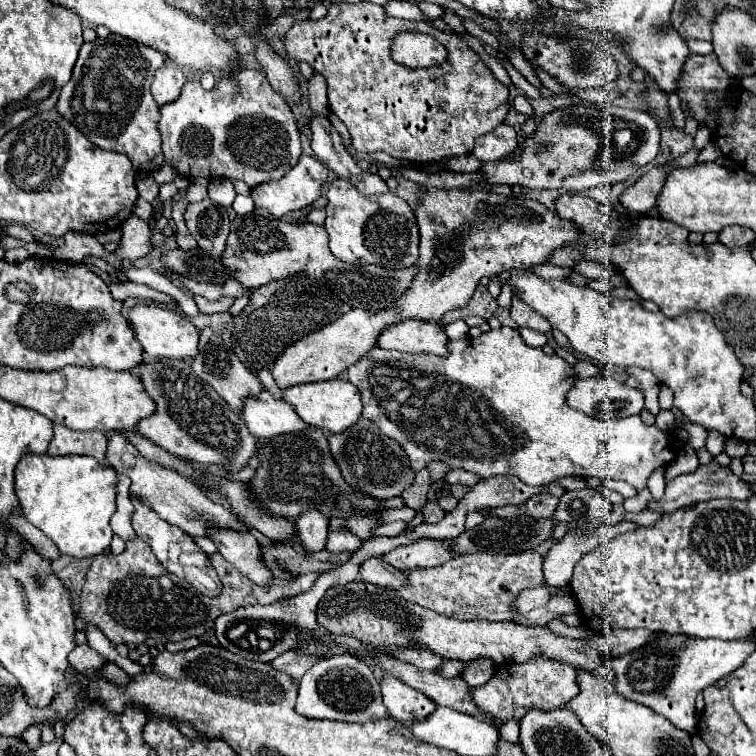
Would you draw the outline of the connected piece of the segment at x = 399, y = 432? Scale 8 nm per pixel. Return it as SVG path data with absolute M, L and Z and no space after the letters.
M513 328L489 330L489 332L483 332L479 338L467 336L467 338L461 338L461 340L449 340L447 348L449 348L449 354L431 356L431 354L407 354L407 352L399 352L399 350L381 350L381 348L375 346L375 350L371 350L371 354L365 354L355 366L349 366L349 370L347 370L347 380L351 384L355 384L359 388L359 392L361 392L363 416L367 420L375 422L379 426L379 430L383 430L383 434L393 438L405 450L405 454L411 460L411 468L415 472L419 472L421 468L427 468L429 462L445 462L451 470L461 468L461 470L467 470L467 472L473 472L473 474L481 476L483 480L499 476L499 474L511 474L511 476L517 476L527 486L545 486L545 484L549 484L553 480L559 480L559 478L565 478L565 476L596 477L600 480L613 478L613 480L625 480L625 482L629 482L631 486L635 486L639 490L639 488L647 486L647 478L655 468L671 464L675 454L679 452L679 444L677 444L673 434L663 434L657 426L645 426L639 416L599 420L591 418L587 414L571 410L565 404L565 396L571 390L571 386L575 386L575 382L579 380L573 366L567 364L557 354L547 356L541 348L529 348L523 342L523 338L519 336L519 332L513 330Z

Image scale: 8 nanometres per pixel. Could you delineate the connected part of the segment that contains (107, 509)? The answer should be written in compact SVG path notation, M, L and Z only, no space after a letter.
M25 454L17 468L15 468L15 494L21 502L23 516L39 528L43 534L47 534L61 554L67 554L71 558L93 558L97 554L103 554L109 550L113 530L109 526L109 520L115 512L115 496L117 496L117 474L113 468L107 468L91 456L35 456Z

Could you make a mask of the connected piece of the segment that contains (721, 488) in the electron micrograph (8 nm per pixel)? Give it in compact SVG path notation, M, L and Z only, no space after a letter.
M711 462L707 466L699 466L699 470L693 474L681 474L673 480L667 480L663 498L651 500L647 504L647 510L667 514L667 512L675 512L677 508L693 506L695 502L703 502L703 500L711 500L711 498L749 498L749 496L751 496L751 488L747 482L743 482L739 476L735 476L729 468L723 468L717 462Z

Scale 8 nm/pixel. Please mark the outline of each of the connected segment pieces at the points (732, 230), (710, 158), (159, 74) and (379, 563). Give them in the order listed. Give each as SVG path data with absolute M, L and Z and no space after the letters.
M727 226L719 232L719 242L727 246L741 246L741 244L751 244L755 240L755 234L751 228L745 226Z
M711 142L705 147L702 151L700 151L697 161L698 162L714 162L721 156L722 153L715 142Z
M163 66L155 72L153 84L151 84L151 94L157 104L169 104L181 94L183 84L187 82L183 70L175 66Z
M371 556L359 566L359 574L363 582L371 582L377 586L389 586L389 588L399 588L405 584L405 578L399 570L393 566L387 566L383 562L383 556Z

